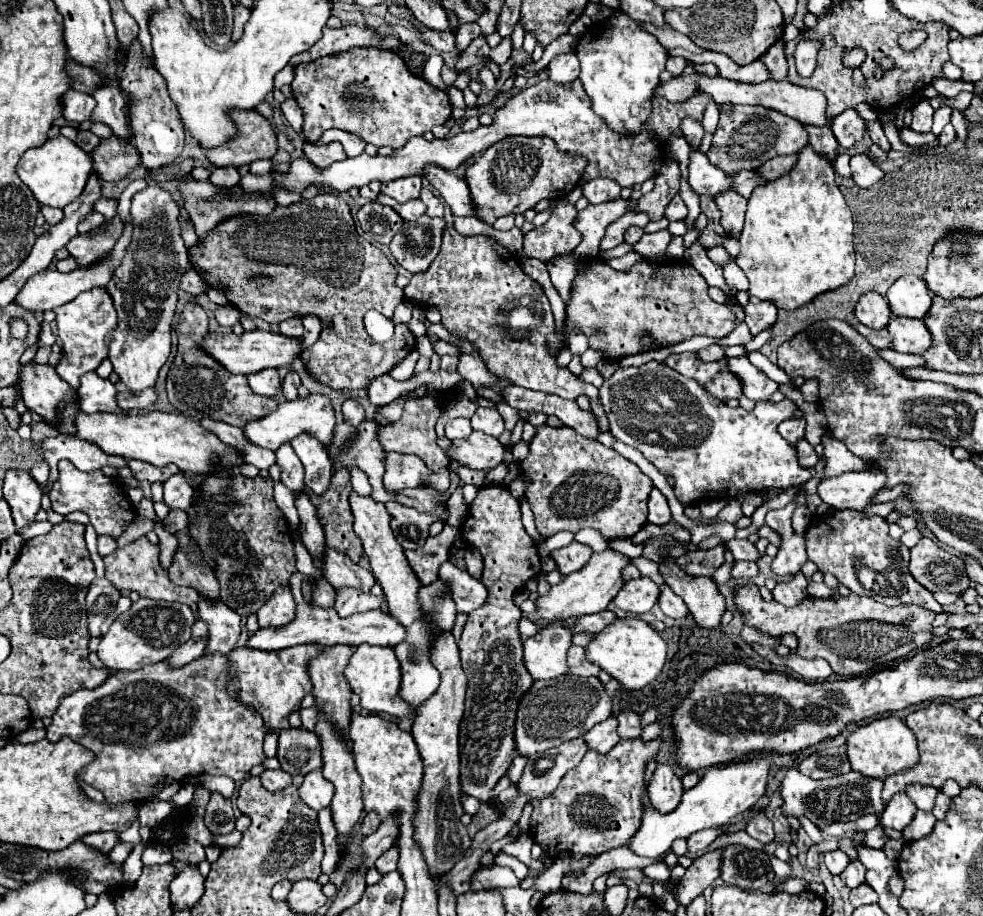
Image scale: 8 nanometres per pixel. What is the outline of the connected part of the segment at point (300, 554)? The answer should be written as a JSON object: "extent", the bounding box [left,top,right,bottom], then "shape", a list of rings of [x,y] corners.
{"extent":[294,540,321,578],"shape":[[[300,540],[295,541],[294,547],[297,570],[308,577],[319,578],[321,576],[320,570],[313,565],[311,556],[304,548],[303,543]]]}

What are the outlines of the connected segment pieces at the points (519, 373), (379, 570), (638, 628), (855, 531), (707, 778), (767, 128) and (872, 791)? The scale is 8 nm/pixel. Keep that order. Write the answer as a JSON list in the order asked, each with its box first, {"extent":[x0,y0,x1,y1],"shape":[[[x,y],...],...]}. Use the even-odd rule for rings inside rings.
[{"extent":[404,226,610,432],"shape":[[[446,226],[440,254],[424,274],[410,280],[404,288],[404,298],[422,308],[436,308],[442,316],[442,326],[454,336],[466,338],[478,350],[492,374],[508,378],[516,386],[556,394],[564,400],[588,396],[590,410],[598,416],[598,426],[602,432],[610,430],[608,416],[598,402],[598,388],[570,374],[568,368],[558,368],[556,360],[548,356],[546,334],[554,330],[554,316],[542,286],[524,274],[524,270],[516,264],[516,258],[510,258],[504,250],[494,250],[494,240],[490,236],[462,236],[454,226]],[[522,296],[530,296],[538,304],[538,310],[534,310],[534,330],[528,334],[522,334],[508,324],[514,310],[512,306],[518,304]]]},{"extent":[350,492,420,626],"shape":[[[356,492],[350,494],[350,506],[352,506],[352,514],[354,514],[354,532],[358,534],[358,538],[362,540],[364,552],[370,560],[372,572],[376,582],[382,586],[384,594],[386,594],[388,612],[402,624],[408,626],[412,624],[418,614],[420,614],[420,604],[418,604],[418,588],[420,588],[420,580],[416,578],[414,570],[410,568],[402,546],[396,542],[392,530],[390,530],[390,514],[386,512],[386,506],[382,502],[372,500],[370,496],[358,496]]]},{"extent":[586,616,666,690],"shape":[[[634,616],[616,618],[586,646],[586,660],[600,666],[626,690],[640,690],[648,686],[662,670],[666,660],[666,642],[646,622]]]},{"extent":[806,510,942,614],"shape":[[[830,510],[826,516],[816,516],[812,520],[812,526],[806,532],[806,544],[808,544],[808,558],[818,566],[822,572],[832,572],[840,584],[850,588],[854,594],[870,596],[876,602],[882,602],[886,606],[898,606],[898,604],[916,604],[920,608],[926,608],[930,612],[942,614],[942,606],[934,600],[932,592],[920,586],[910,574],[908,574],[908,558],[910,550],[902,546],[898,540],[892,540],[888,536],[888,524],[880,516],[866,518],[862,512],[856,510]],[[860,568],[874,570],[880,580],[888,580],[888,592],[890,596],[880,594],[882,584],[878,584],[878,592],[866,590],[858,580]]]},{"extent":[628,756,772,858],"shape":[[[756,756],[756,758],[738,760],[726,766],[712,766],[694,788],[684,792],[682,802],[674,812],[660,814],[654,808],[646,810],[642,816],[642,826],[628,842],[628,848],[638,856],[658,858],[660,854],[666,854],[670,850],[676,838],[688,838],[694,832],[700,832],[706,828],[728,826],[734,818],[740,818],[764,796],[770,768],[772,768],[770,756]]]},{"extent":[706,106,808,174],"shape":[[[734,106],[730,110],[720,110],[720,122],[706,156],[710,164],[724,168],[726,174],[734,174],[740,170],[756,170],[766,160],[780,154],[794,154],[806,144],[808,134],[798,120],[760,106]]]},{"extent":[782,768,886,826],"shape":[[[790,768],[786,772],[786,778],[782,780],[782,812],[796,818],[806,816],[818,826],[826,826],[832,822],[852,822],[866,814],[876,814],[880,818],[886,808],[882,800],[882,786],[884,780],[870,780],[868,776],[862,776],[854,770],[826,780],[812,780],[800,774],[796,768]]]}]

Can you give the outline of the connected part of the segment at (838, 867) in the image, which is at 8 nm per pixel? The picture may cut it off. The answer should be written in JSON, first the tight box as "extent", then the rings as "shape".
{"extent":[824,850,848,876],"shape":[[[834,850],[834,852],[826,852],[824,854],[824,864],[830,870],[832,876],[840,876],[846,870],[848,864],[848,854],[842,850]]]}

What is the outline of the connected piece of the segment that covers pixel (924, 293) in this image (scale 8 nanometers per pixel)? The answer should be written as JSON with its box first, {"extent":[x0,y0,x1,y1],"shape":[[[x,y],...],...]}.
{"extent":[886,276,932,318],"shape":[[[900,276],[890,286],[886,300],[892,314],[902,318],[926,318],[926,312],[932,306],[932,294],[918,276]]]}

